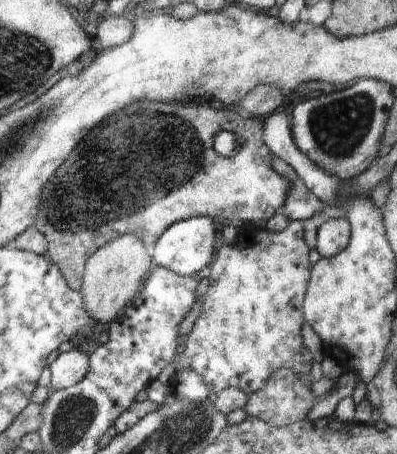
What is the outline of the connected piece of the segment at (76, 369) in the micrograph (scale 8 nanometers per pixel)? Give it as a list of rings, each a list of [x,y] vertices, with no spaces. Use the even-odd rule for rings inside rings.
[[[72,349],[58,353],[50,364],[52,389],[63,390],[81,382],[88,374],[90,358],[86,352]]]

